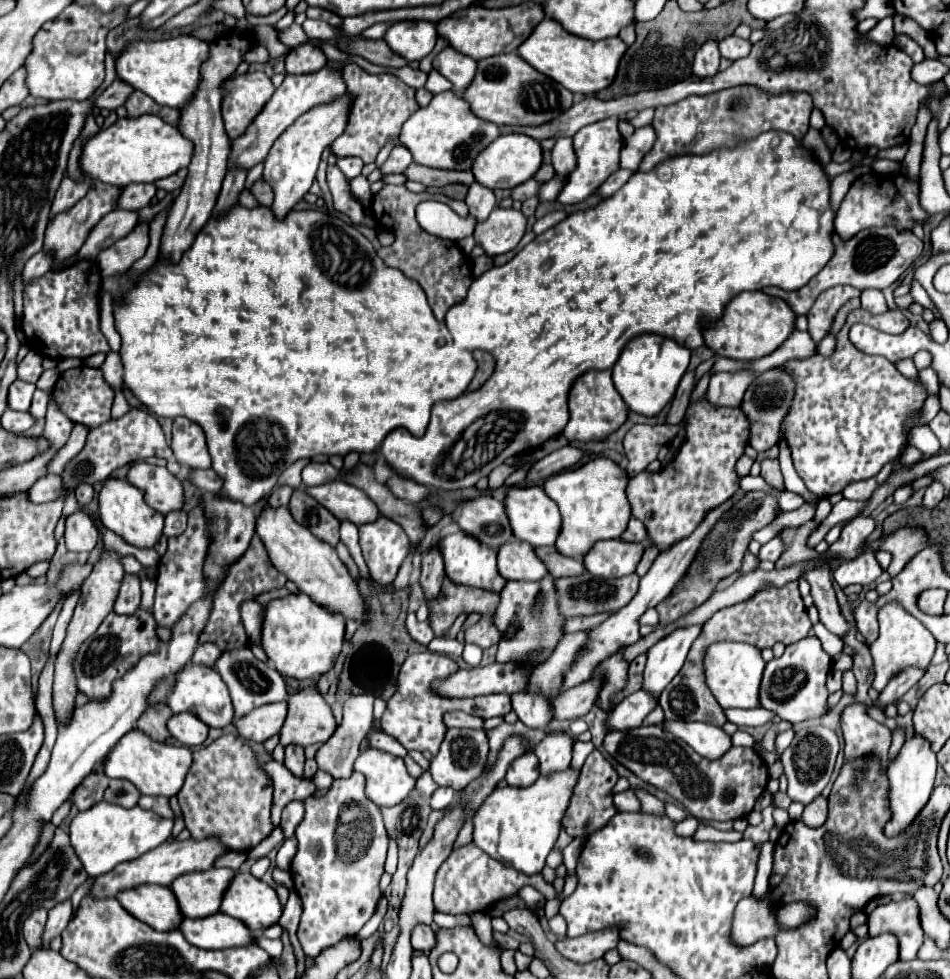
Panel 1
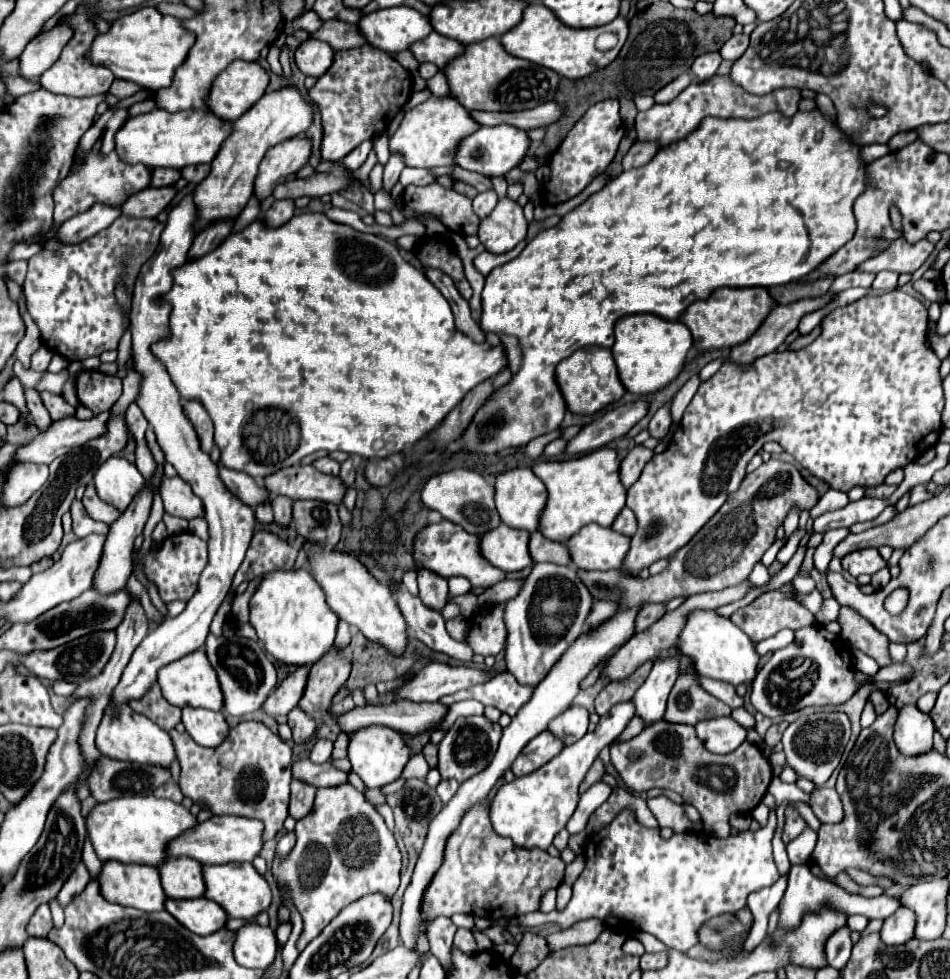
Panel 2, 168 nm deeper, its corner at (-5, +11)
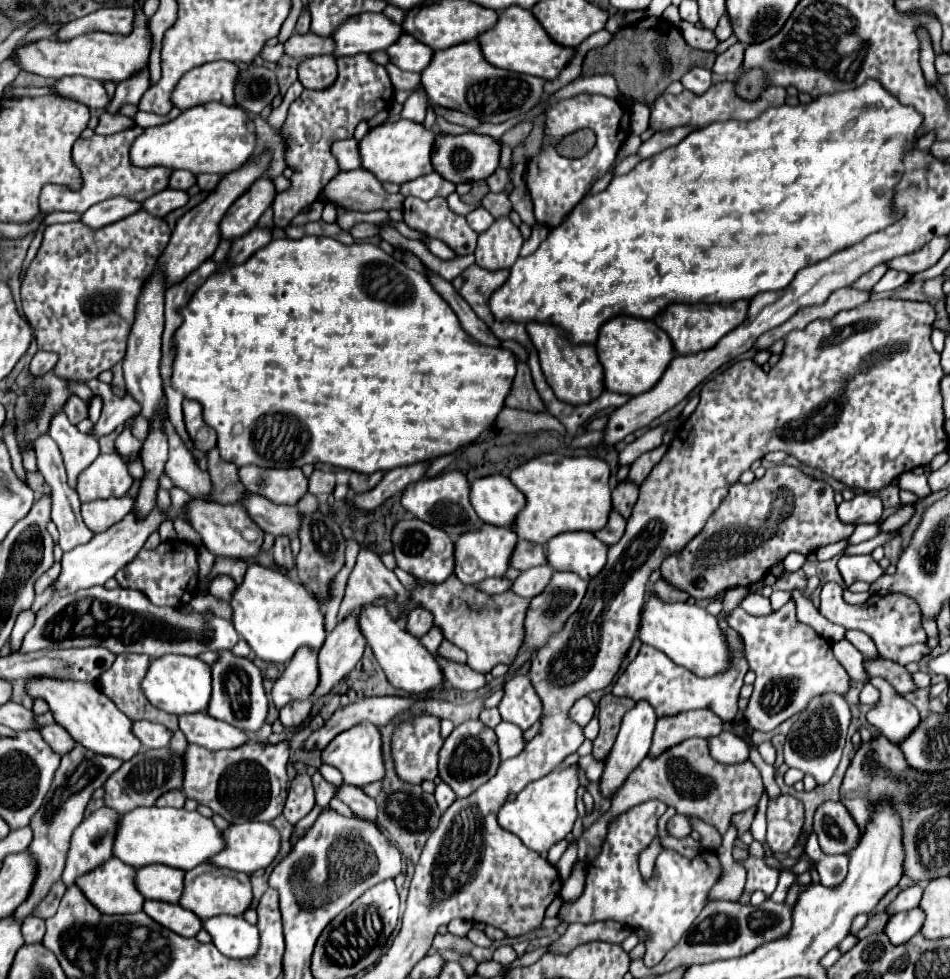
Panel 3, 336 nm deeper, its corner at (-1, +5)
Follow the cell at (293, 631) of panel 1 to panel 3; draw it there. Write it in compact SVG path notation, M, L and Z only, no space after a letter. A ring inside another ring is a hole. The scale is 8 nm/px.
M251 564L245 580L237 586L233 600L233 626L239 636L251 646L257 658L271 664L289 664L301 646L319 650L327 638L325 618L317 596L301 582L293 582L279 570Z

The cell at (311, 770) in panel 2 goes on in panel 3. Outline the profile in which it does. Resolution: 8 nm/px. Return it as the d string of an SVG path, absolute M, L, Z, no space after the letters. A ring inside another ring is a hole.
M341 784L335 792L335 798L343 800L359 818L377 820L377 806L375 800L369 798L361 788L355 788L351 784Z

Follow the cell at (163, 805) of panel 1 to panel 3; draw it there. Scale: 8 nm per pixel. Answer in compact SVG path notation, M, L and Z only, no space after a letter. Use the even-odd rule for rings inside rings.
M169 790L163 796L159 796L159 800L155 802L157 806L173 806L173 808L183 808L185 804L185 794L181 790Z

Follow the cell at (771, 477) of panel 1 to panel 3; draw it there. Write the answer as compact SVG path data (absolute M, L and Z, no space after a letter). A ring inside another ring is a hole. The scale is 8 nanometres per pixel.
M777 464L751 484L735 484L687 548L661 564L661 576L697 600L715 598L727 588L755 584L789 552L807 556L825 544L851 536L853 530L837 518L837 504L829 484L805 476L799 468Z

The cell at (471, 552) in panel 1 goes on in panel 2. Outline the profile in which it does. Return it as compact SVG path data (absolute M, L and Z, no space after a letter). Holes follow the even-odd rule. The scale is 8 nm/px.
M441 520L437 524L427 524L425 528L421 528L417 532L417 538L413 538L413 558L415 558L415 566L417 570L427 568L443 578L451 578L451 576L465 576L473 586L483 586L483 588L491 588L501 580L507 578L525 578L531 572L531 566L521 570L521 572L503 572L495 566L491 566L479 552L479 536L473 536L469 532L465 532L461 526Z

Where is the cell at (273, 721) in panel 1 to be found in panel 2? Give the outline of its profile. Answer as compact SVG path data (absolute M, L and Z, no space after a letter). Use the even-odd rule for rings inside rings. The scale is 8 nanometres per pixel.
M299 666L295 668L275 690L273 694L265 700L263 710L271 716L279 716L279 714L289 714L291 706L297 706L303 692L305 692L305 684L307 684L307 676L309 676L309 666Z

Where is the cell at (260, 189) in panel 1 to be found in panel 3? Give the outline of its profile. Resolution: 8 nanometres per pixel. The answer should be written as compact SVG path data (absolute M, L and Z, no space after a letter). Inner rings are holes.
M365 168L339 172L321 190L319 198L323 198L323 202L329 200L331 204L343 206L345 210L359 210L359 212L371 212L377 208L381 210L401 208L405 200L405 196L387 194L381 188L381 182L377 180L377 176Z

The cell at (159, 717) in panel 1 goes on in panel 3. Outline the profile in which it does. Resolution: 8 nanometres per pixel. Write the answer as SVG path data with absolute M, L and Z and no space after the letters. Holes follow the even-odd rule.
M139 654L117 656L115 662L113 662L113 666L111 666L107 672L101 674L101 678L97 680L97 686L99 686L99 690L101 690L105 696L109 696L109 698L115 702L115 706L117 706L125 716L129 716L131 720L159 722L159 724L163 724L163 726L167 726L169 730L175 732L175 730L179 728L177 716L167 714L167 712L155 708L155 706L145 698L145 694L143 694L143 690L141 690L141 682L143 682L143 676L145 676L147 670L149 670L149 664L151 664L151 658L149 658L149 656L139 656Z

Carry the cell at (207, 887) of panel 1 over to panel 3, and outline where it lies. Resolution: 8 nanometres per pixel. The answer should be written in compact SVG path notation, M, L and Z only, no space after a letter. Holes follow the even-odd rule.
M159 864L139 868L135 876L135 884L147 900L161 900L171 904L179 904L183 894L183 880L185 880L183 870Z

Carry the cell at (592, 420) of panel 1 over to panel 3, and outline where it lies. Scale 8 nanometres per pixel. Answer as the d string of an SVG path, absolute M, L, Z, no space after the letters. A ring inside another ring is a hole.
M527 324L527 332L531 332L531 340L535 340L535 348L539 352L545 380L559 400L569 402L569 404L589 404L591 400L603 394L605 390L603 366L597 358L595 346L567 344L567 340L561 336L557 328L545 326L545 324Z

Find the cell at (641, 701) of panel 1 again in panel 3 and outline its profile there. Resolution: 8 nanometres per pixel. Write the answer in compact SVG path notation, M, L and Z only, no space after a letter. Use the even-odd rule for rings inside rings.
M571 764L567 768L555 770L541 780L527 784L511 802L505 802L497 814L497 822L507 832L513 832L521 838L521 842L535 852L547 852L555 842L563 840L577 818L575 798L579 788L579 764Z

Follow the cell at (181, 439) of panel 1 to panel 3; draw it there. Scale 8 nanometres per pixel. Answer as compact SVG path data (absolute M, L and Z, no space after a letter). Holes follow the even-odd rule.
M183 400L183 414L185 414L185 428L189 432L189 440L193 442L195 450L209 452L215 448L215 430L209 428L201 418L201 404L193 400Z

